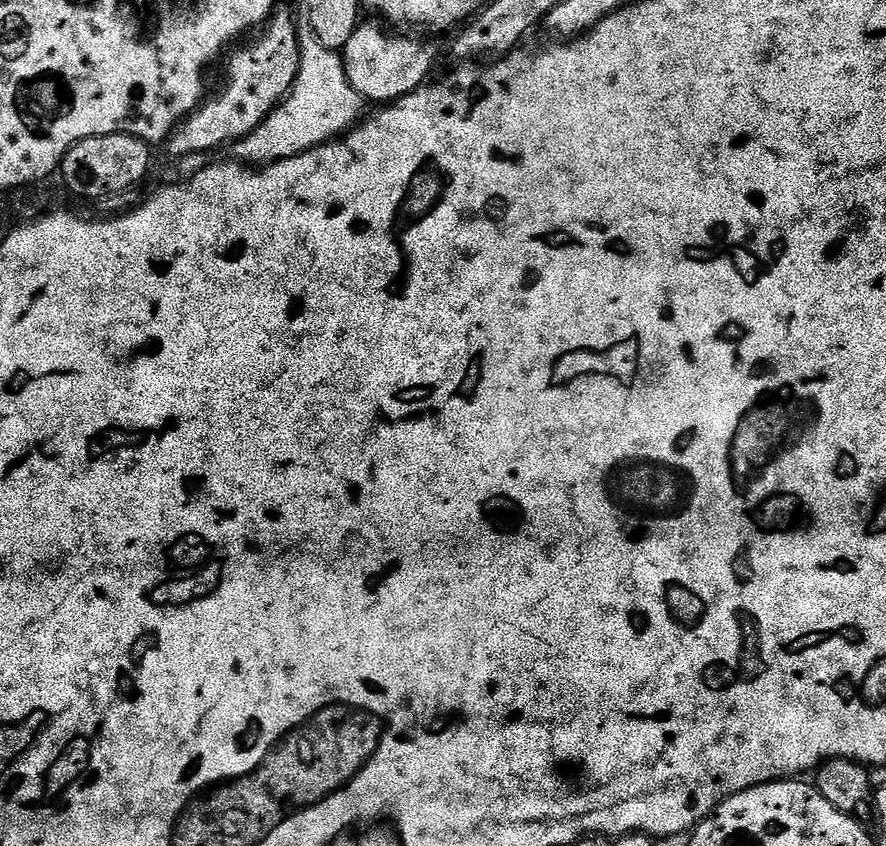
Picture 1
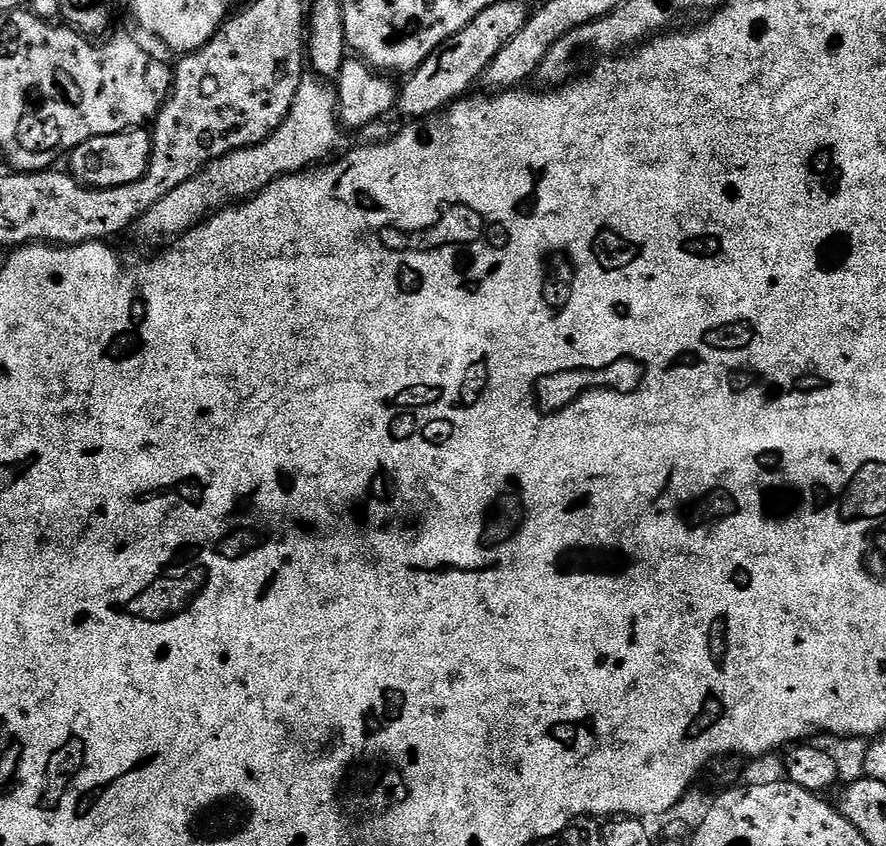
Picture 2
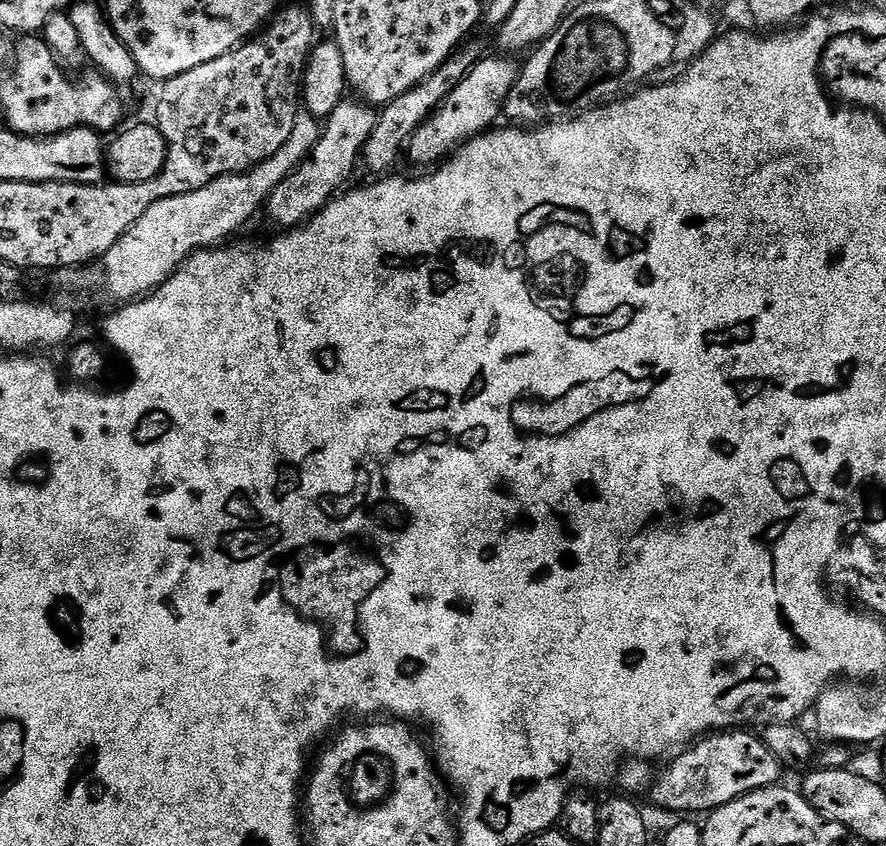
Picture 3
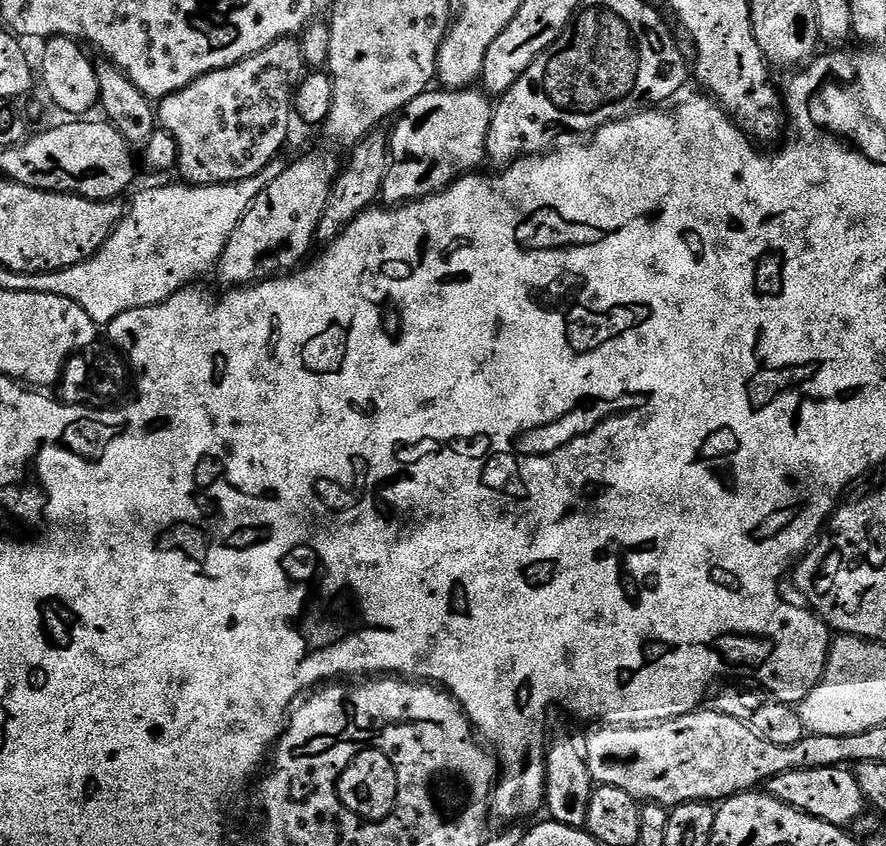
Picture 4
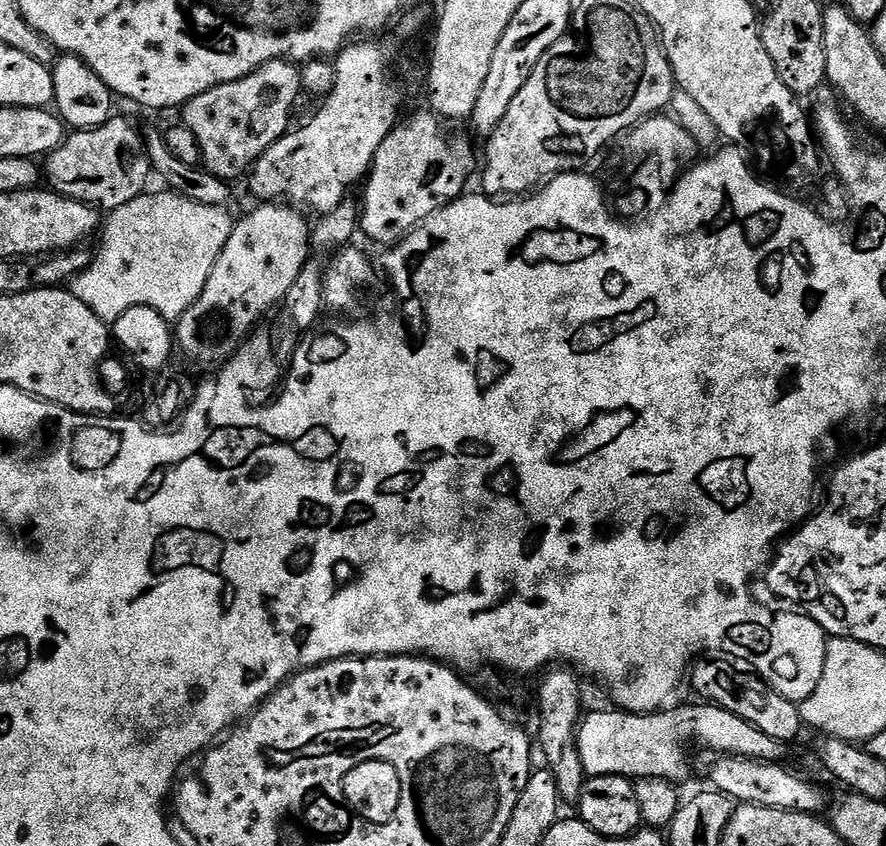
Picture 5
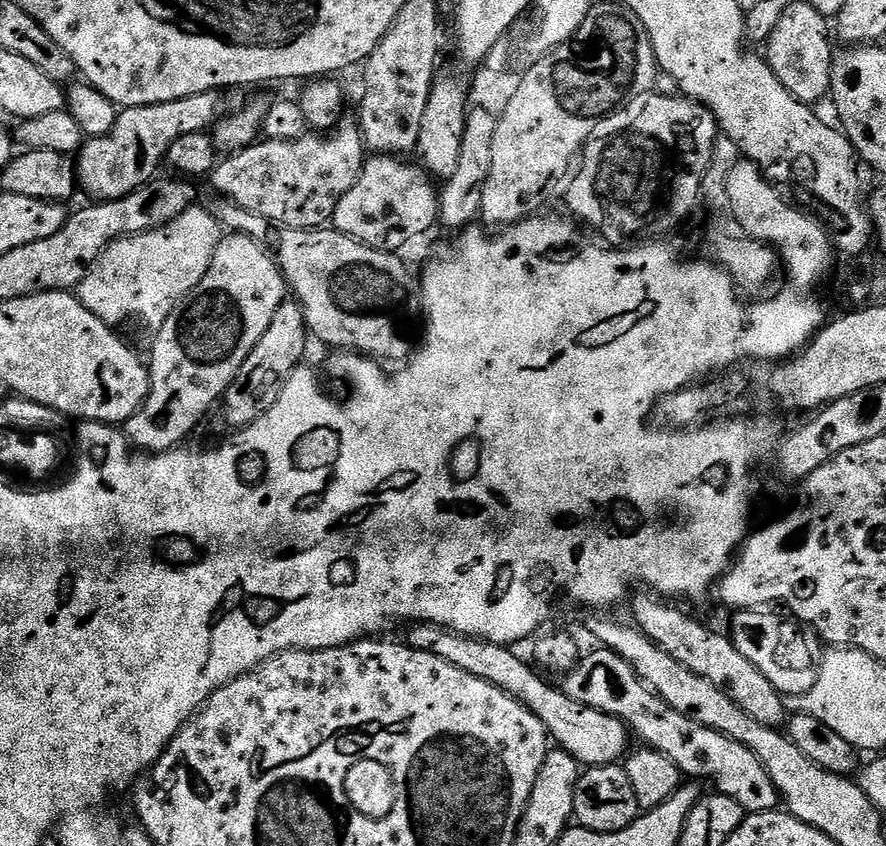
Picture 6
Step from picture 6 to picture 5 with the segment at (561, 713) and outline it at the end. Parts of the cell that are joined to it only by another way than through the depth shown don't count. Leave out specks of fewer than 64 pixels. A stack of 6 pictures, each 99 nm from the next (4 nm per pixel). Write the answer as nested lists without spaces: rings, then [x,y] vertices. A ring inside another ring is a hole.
[[[695,702],[685,708],[657,710],[651,714],[611,710],[612,712],[592,712],[581,719],[576,730],[578,754],[582,758],[585,777],[590,776],[626,776],[635,782],[638,780],[670,780],[681,782],[688,776],[688,752],[684,744],[701,744],[704,748],[713,748],[713,753],[730,756],[745,756],[751,760],[783,761],[789,745],[782,740],[762,734],[758,726],[730,714],[724,708],[718,708],[711,702]]]

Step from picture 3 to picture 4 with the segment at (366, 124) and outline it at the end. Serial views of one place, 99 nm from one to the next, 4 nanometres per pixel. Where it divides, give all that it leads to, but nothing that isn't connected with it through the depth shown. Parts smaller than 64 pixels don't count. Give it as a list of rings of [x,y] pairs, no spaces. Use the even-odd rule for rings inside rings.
[[[312,152],[285,166],[282,174],[254,198],[248,213],[242,222],[238,222],[218,265],[218,273],[228,286],[271,280],[305,263],[307,252],[316,240],[318,222],[322,222],[326,202],[330,202],[332,183],[341,167],[341,161],[336,161],[330,153]]]

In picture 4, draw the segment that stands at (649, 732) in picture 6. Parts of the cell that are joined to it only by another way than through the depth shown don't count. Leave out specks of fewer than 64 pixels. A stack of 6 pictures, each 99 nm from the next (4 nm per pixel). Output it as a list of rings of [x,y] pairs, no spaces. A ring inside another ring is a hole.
[[[841,766],[839,768],[819,768],[818,770],[790,770],[786,774],[778,774],[769,780],[766,785],[769,796],[773,796],[778,802],[782,802],[791,808],[797,808],[799,812],[810,814],[822,822],[830,822],[834,826],[848,830],[851,824],[863,814],[866,809],[866,801],[862,790],[858,790],[856,773],[851,767]]]

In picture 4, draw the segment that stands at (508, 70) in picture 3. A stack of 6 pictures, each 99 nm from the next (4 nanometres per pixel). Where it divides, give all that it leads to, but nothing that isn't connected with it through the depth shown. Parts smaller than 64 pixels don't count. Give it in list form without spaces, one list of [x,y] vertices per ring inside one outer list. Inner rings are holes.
[[[476,86],[436,91],[429,90],[414,98],[414,102],[410,102],[395,121],[396,129],[391,129],[388,141],[388,173],[382,193],[385,205],[399,206],[432,196],[444,188],[449,188],[460,177],[475,173],[479,169],[476,167],[482,162],[485,163],[493,101]]]

